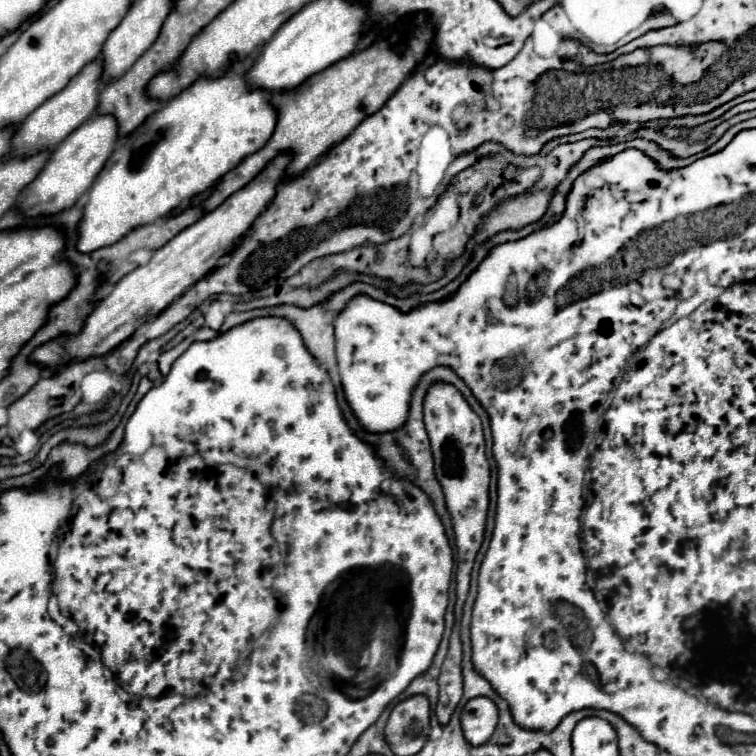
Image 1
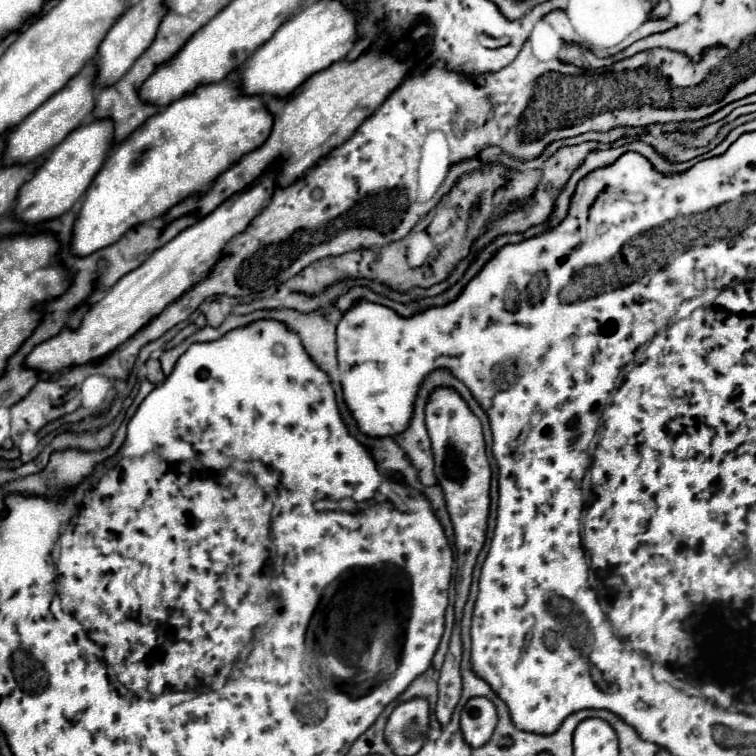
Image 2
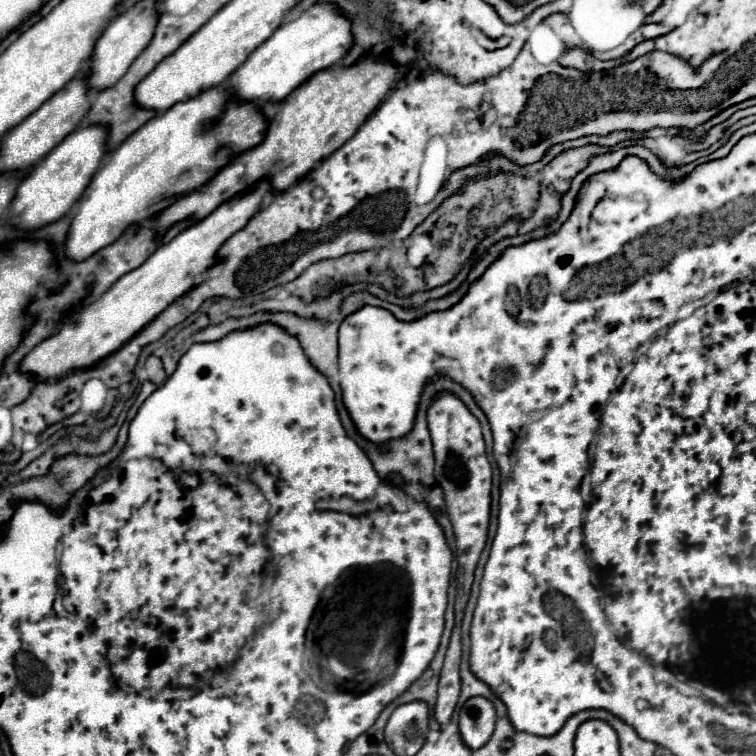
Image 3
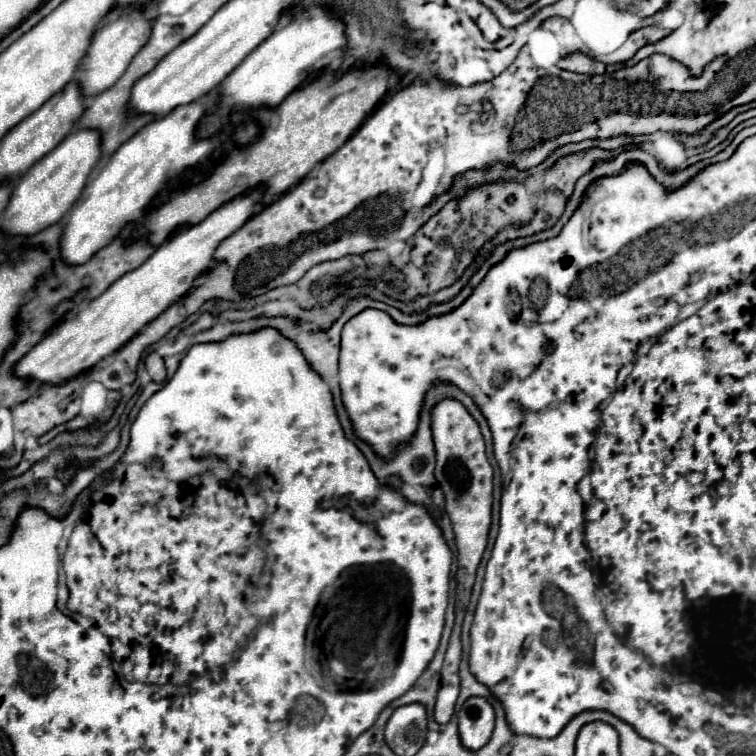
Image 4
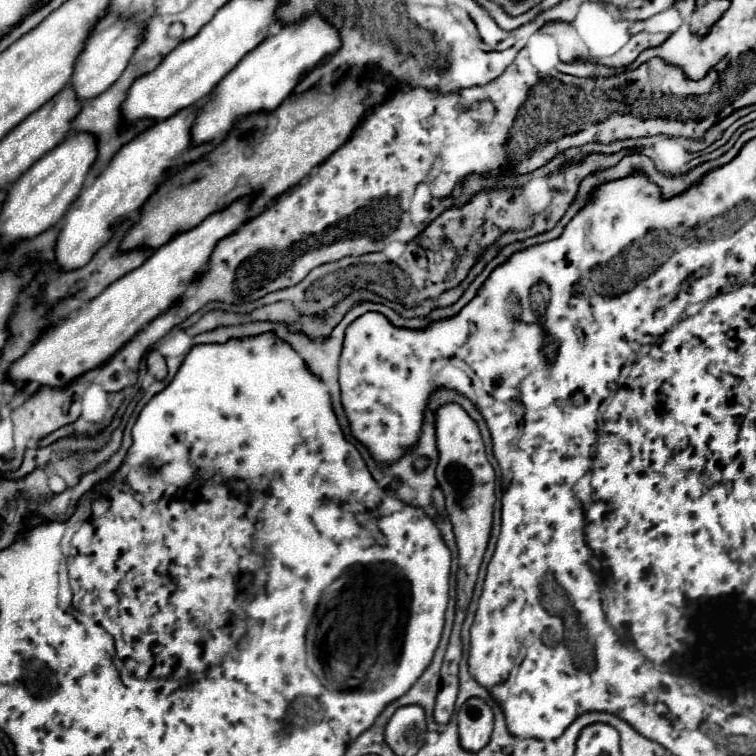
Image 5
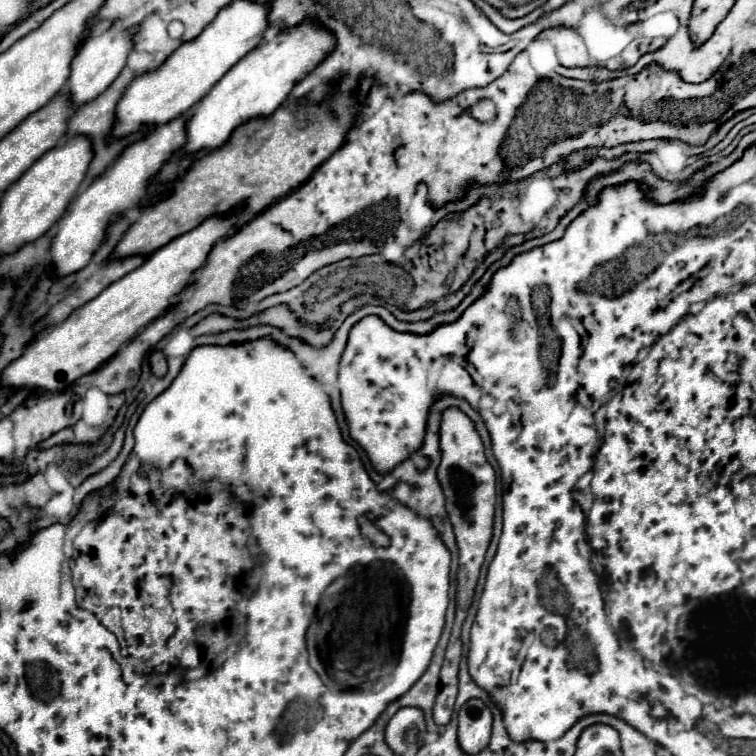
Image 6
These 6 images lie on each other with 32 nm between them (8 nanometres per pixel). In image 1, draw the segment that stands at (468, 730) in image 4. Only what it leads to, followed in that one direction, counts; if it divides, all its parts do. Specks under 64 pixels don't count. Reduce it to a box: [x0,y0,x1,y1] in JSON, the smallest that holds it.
[462,698,498,746]

